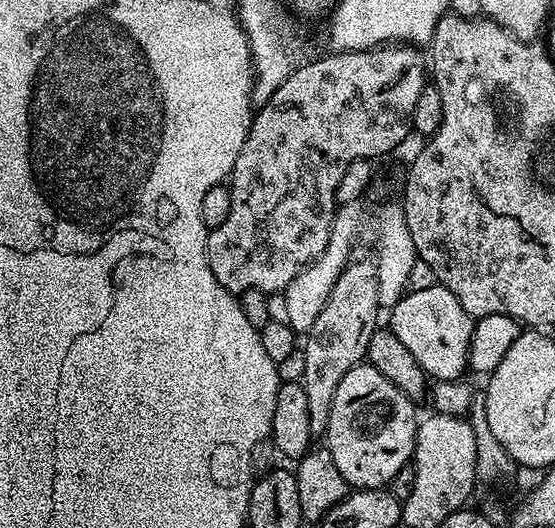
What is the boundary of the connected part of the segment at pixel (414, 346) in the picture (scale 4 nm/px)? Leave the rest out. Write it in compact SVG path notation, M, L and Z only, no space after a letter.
M431 284L421 290L409 289L404 297L390 308L392 314L387 325L406 344L414 360L423 368L429 379L437 382L455 382L465 377L469 369L468 349L472 339L474 319L458 304L458 296L445 286Z

